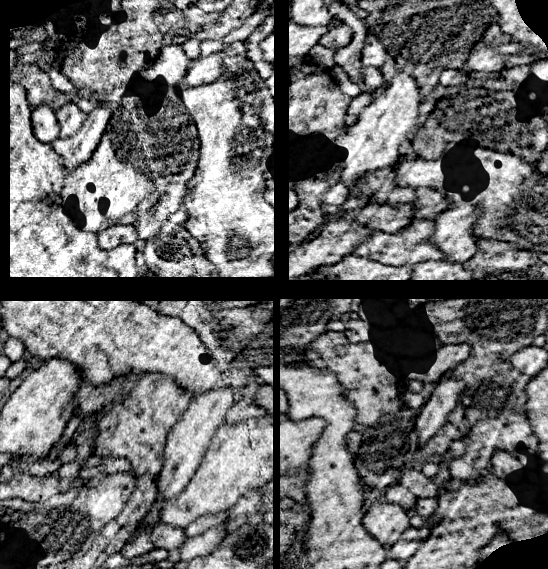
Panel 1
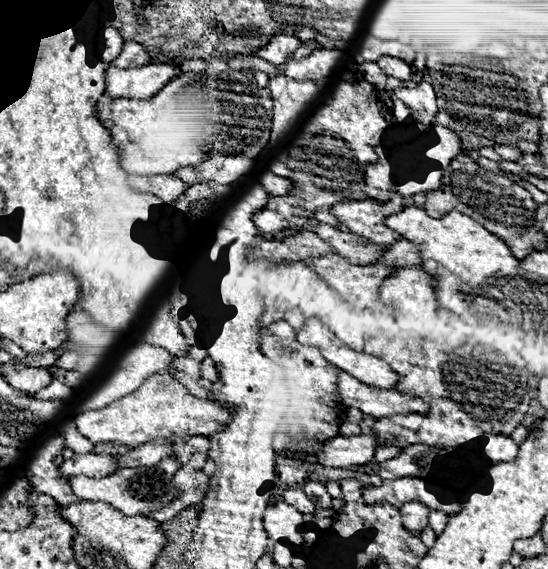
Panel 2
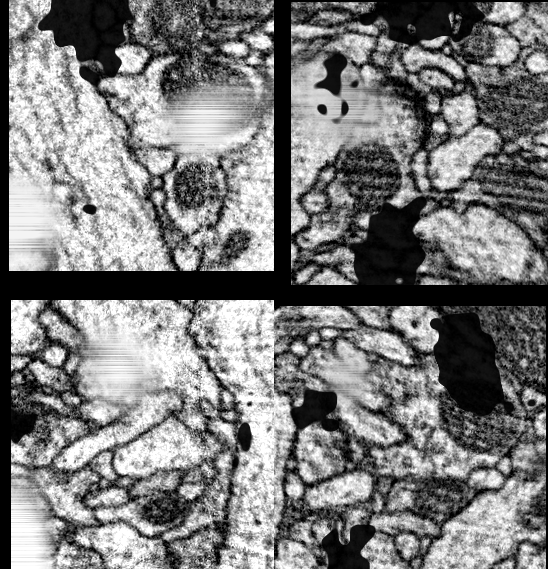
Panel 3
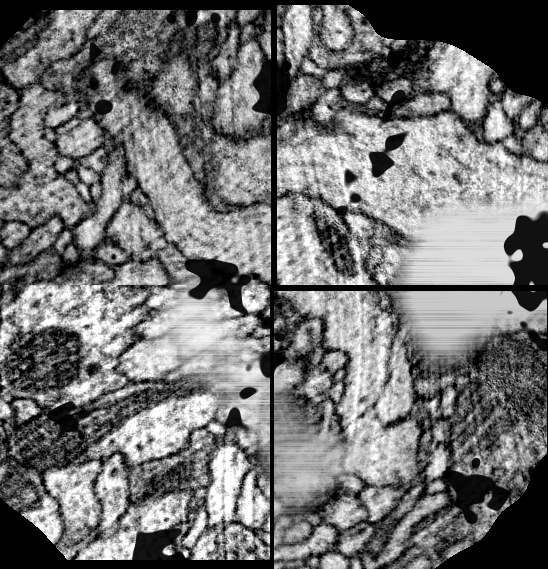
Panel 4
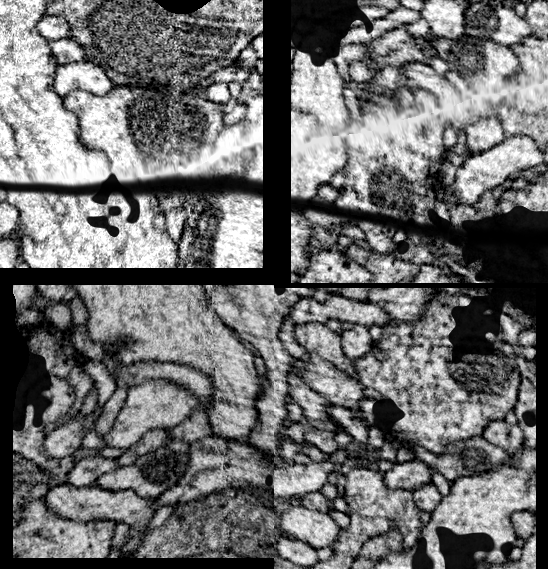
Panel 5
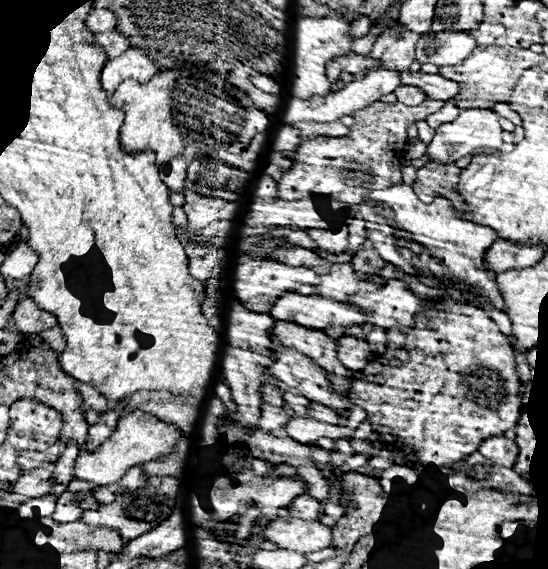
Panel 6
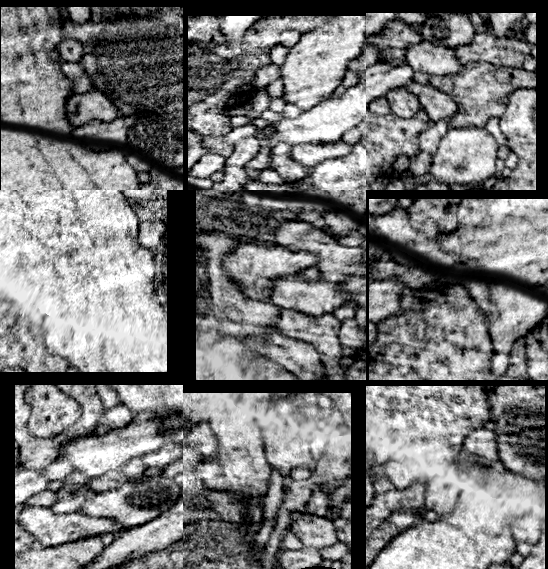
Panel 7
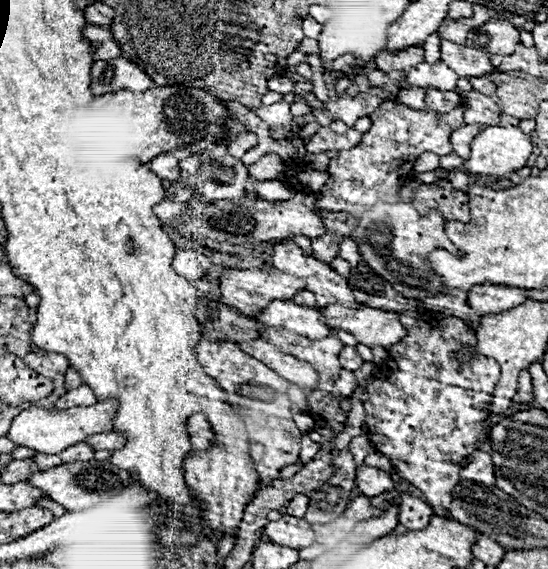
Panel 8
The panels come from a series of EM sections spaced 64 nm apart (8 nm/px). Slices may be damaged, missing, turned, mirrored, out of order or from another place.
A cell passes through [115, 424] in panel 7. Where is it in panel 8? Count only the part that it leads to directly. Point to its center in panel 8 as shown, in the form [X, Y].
[82, 397]

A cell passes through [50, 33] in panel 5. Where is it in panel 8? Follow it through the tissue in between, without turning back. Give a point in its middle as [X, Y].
[99, 15]

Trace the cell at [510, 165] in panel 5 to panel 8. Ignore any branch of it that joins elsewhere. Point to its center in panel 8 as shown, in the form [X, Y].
[499, 150]

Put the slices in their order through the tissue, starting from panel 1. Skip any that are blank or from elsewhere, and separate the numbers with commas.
1, 2, 3, 4, 5, 6, 7, 8

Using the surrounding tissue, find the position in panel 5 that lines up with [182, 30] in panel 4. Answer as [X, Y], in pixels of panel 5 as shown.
[179, 489]

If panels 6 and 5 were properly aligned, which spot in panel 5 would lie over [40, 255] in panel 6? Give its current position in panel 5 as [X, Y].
[18, 213]

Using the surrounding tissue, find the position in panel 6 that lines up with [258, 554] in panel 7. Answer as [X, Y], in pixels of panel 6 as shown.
[228, 557]

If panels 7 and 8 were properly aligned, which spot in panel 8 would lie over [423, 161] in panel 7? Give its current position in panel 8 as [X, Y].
[452, 158]

